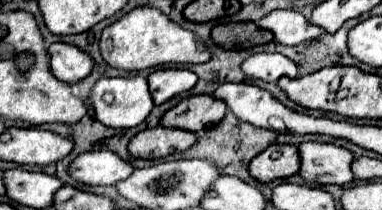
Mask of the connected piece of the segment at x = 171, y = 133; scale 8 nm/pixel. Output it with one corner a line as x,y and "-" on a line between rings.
159,125
155,129
145,129
137,133
129,143
129,151
133,157
141,159
163,159
173,153
183,153
195,143
197,133

